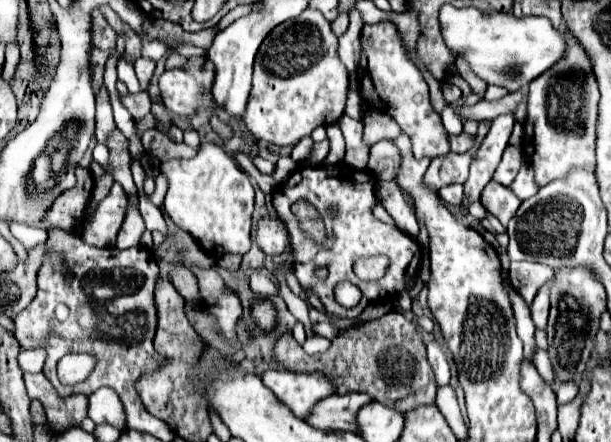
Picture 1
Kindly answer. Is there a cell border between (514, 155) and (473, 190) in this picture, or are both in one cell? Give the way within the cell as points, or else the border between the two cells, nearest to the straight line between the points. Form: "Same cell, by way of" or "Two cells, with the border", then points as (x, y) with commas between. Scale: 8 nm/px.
Two cells, with the border (493, 179), (493, 174), (495, 173), (495, 170), (497, 169), (499, 162), (501, 161), (503, 152), (505, 151), (505, 148), (508, 146), (509, 143)

